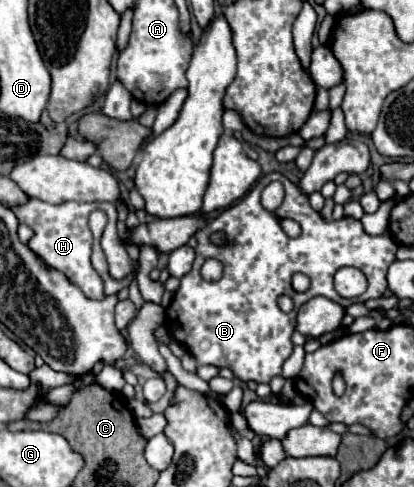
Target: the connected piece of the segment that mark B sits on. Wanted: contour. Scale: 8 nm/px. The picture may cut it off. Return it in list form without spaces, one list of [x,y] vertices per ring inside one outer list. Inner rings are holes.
[[[272,172],[262,176],[256,186],[234,206],[226,208],[218,218],[210,220],[202,230],[196,232],[196,260],[192,270],[180,278],[180,288],[176,290],[172,304],[166,308],[166,316],[170,320],[170,332],[174,336],[174,340],[184,346],[200,366],[204,364],[212,364],[212,366],[228,366],[234,376],[238,376],[242,382],[270,382],[274,376],[280,374],[284,360],[292,354],[292,332],[294,332],[294,324],[296,324],[296,312],[298,308],[308,302],[314,296],[326,296],[326,298],[334,298],[338,304],[342,304],[344,308],[354,304],[354,302],[366,302],[370,298],[380,298],[386,290],[388,290],[388,282],[386,282],[386,270],[388,266],[394,262],[396,258],[396,250],[398,244],[390,238],[390,236],[370,236],[364,232],[364,226],[360,220],[356,218],[348,218],[344,216],[342,220],[324,220],[316,210],[312,210],[308,196],[304,196],[296,184],[292,184],[286,176]],[[270,180],[278,180],[284,184],[284,202],[282,206],[276,210],[276,216],[270,214],[262,204],[260,204],[260,194],[264,190],[264,186]],[[278,218],[292,218],[300,224],[302,234],[298,238],[288,238],[284,234],[284,230],[278,224]],[[214,232],[222,232],[226,236],[226,244],[218,246],[210,240],[210,236]],[[208,258],[216,258],[224,264],[224,274],[218,282],[206,282],[200,276],[200,268]],[[342,266],[356,266],[364,272],[364,276],[368,278],[368,290],[358,296],[358,298],[340,298],[338,292],[334,290],[334,274],[338,268]],[[296,272],[302,272],[310,278],[310,288],[306,292],[296,292],[292,290],[292,276]],[[286,294],[294,300],[294,310],[290,314],[284,314],[276,300],[278,296]]]

